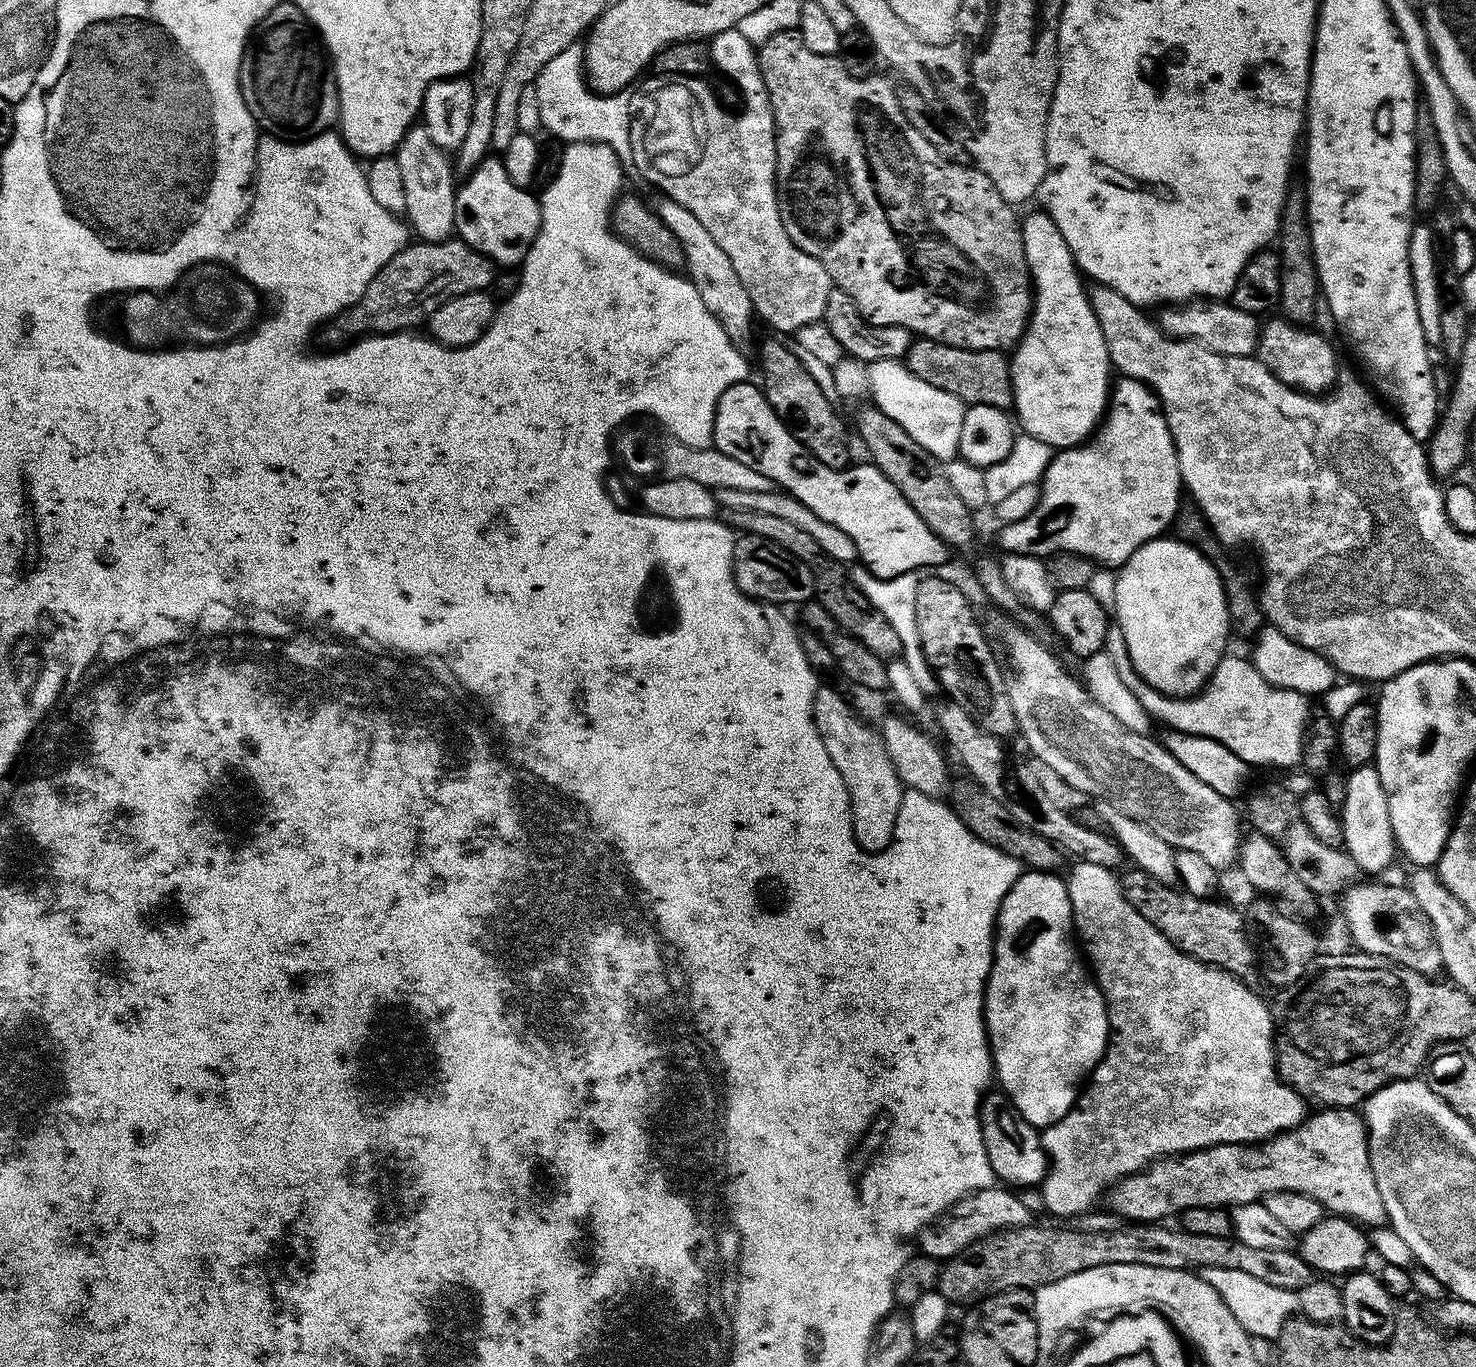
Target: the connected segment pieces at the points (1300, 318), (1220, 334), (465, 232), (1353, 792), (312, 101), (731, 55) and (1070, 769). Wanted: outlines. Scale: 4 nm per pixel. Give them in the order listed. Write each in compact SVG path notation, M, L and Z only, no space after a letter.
M1300 186L1289 187L1280 215L1280 229L1276 231L1280 258L1280 302L1278 305L1283 319L1290 324L1308 326L1315 318L1315 302L1322 296L1320 280L1316 277L1316 263L1312 253L1312 239L1308 225L1308 201Z
M1197 298L1175 306L1159 309L1158 327L1174 340L1193 340L1206 350L1223 356L1250 356L1256 351L1258 339L1257 317L1246 310L1238 310L1220 298Z
M489 155L457 187L454 202L455 235L483 256L489 256L497 266L523 265L540 229L540 202L532 194L529 189L519 188L510 182L510 174L506 174L504 161L499 155Z
M1374 766L1353 768L1347 773L1348 785L1344 788L1344 814L1343 823L1343 847L1354 858L1357 869L1361 873L1375 872L1380 874L1390 867L1398 856L1396 839L1390 826L1390 810L1386 806L1386 790L1382 790L1382 782L1378 778L1378 770Z
M290 2L274 6L274 10L262 18L256 25L248 44L244 48L244 57L240 63L240 89L242 98L265 133L277 138L307 138L327 132L337 123L340 111L340 91L336 89L336 74L330 63L330 57L308 18Z
M737 27L727 28L716 36L711 37L710 60L715 68L717 66L724 75L731 79L729 80L731 87L735 88L738 93L738 109L740 108L740 113L735 116L732 110L729 110L721 103L717 93L715 96L708 89L707 79L699 76L652 74L652 77L640 89L635 90L632 97L632 133L630 134L630 142L632 143L634 162L637 163L640 175L645 181L648 179L654 187L661 188L664 191L661 193L667 199L678 202L678 206L686 206L686 210L690 210L690 214L694 214L694 218L698 218L698 222L702 222L702 226L706 226L706 231L714 237L714 242L718 242L719 248L726 253L726 258L730 258L730 263L734 265L734 271L738 273L738 278L742 278L742 286L746 286L746 294L750 294L755 315L759 319L761 316L770 327L777 328L780 332L795 334L800 328L808 324L823 321L824 311L826 310L826 298L830 298L830 294L834 291L834 285L830 274L826 274L822 262L818 262L813 256L803 252L790 238L790 234L786 234L786 226L782 222L782 214L778 206L778 198L776 197L776 123L774 122L774 114L772 113L770 98L766 90L766 82L762 78L757 45L747 41L745 35L740 34Z
M1019 626L1011 627L1004 632L1004 648L1008 651L1013 672L1007 681L1008 697L1019 735L1024 735L1029 750L1074 791L1093 796L1093 801L1114 806L1114 810L1126 814L1126 818L1134 818L1134 822L1158 834L1158 838L1174 850L1185 848L1202 854L1217 870L1223 870L1227 864L1235 865L1242 839L1240 824L1236 821L1236 808L1232 805L1235 803L1229 797L1218 794L1218 790L1210 790L1206 782L1194 778L1194 774L1190 774L1190 770L1186 770L1174 754L1164 749L1159 739L1151 740L1151 735L1134 733L1122 726L1076 676L1075 680L1064 670L1037 637Z

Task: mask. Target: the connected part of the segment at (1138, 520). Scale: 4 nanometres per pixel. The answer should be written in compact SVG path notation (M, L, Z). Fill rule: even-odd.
M1120 376L1111 385L1104 418L1090 439L1072 448L1059 449L1046 466L1038 485L1040 497L1032 512L1020 521L1005 523L1000 528L1000 544L1005 553L1047 558L1057 552L1069 552L1116 570L1132 557L1134 550L1163 537L1181 511L1182 485L1176 447L1155 392L1141 380Z

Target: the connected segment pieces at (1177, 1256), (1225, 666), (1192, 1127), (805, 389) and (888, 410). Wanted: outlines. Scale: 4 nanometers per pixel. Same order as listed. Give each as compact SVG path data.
M1029 1222L1023 1228L1006 1228L1002 1232L984 1236L966 1250L959 1252L957 1256L943 1261L936 1279L935 1291L940 1292L942 1298L948 1300L949 1305L975 1306L981 1300L987 1300L989 1296L1007 1294L1013 1290L1035 1290L1058 1282L1058 1278L1066 1278L1070 1274L1078 1274L1087 1268L1107 1264L1145 1264L1146 1266L1162 1266L1165 1270L1180 1268L1201 1270L1208 1267L1242 1270L1243 1273L1250 1274L1251 1277L1258 1278L1259 1281L1266 1282L1269 1286L1278 1286L1280 1290L1291 1292L1299 1292L1302 1286L1306 1286L1314 1279L1313 1269L1308 1267L1308 1263L1301 1258L1299 1251L1292 1248L1261 1250L1238 1242L1233 1235L1226 1238L1210 1238L1207 1234L1190 1234L1176 1226L1164 1227L1168 1226L1160 1222L1132 1222L1109 1232L1080 1233L1074 1230L1064 1230L1061 1226L1039 1228L1036 1222Z
M1225 654L1216 669L1212 671L1208 683L1194 696L1165 696L1158 689L1147 686L1142 690L1133 689L1134 697L1138 698L1138 702L1153 721L1161 720L1165 724L1163 726L1165 729L1214 738L1222 742L1222 746L1234 750L1234 754L1238 754L1238 758L1242 758L1250 766L1273 764L1276 768L1288 768L1291 764L1301 763L1304 730L1310 719L1309 697L1303 696L1301 692L1286 690L1266 682L1266 678L1258 674L1251 659L1244 657L1243 660L1240 656Z
M1094 862L1073 863L1072 873L1066 876L1070 902L1072 903L1072 923L1075 935L1082 945L1083 955L1090 965L1091 975L1100 987L1108 1011L1108 1048L1092 1069L1082 1091L1076 1098L1075 1106L1058 1122L1040 1132L1040 1145L1048 1155L1048 1172L1042 1181L1045 1206L1056 1218L1068 1215L1082 1215L1093 1211L1100 1200L1100 1195L1107 1193L1116 1181L1141 1172L1154 1160L1166 1156L1178 1156L1185 1152L1196 1152L1200 1148L1209 1148L1215 1144L1255 1144L1282 1132L1297 1128L1306 1119L1306 1102L1290 1085L1283 1083L1276 1071L1276 1045L1274 1043L1274 1025L1269 1005L1259 996L1258 991L1220 968L1180 952L1158 930L1146 922L1137 910L1123 896L1121 881L1113 869L1106 866L1094 866Z
M764 340L760 344L760 380L762 391L767 396L774 414L804 444L805 450L818 462L831 468L842 468L849 463L848 448L844 445L844 424L820 389L812 372L780 340Z
M898 358L871 361L867 370L869 395L875 407L894 418L894 422L898 422L898 426L902 426L922 450L937 460L957 459L960 451L958 434L962 434L962 418L966 411L963 402L954 398L954 394L946 394L946 390L938 390L938 386L930 386L930 382L922 382L922 378L915 376L907 363Z

